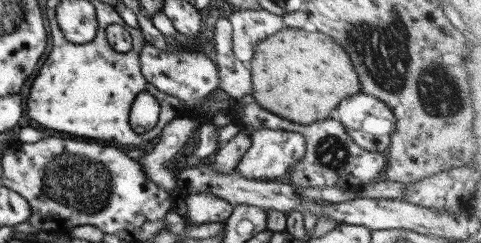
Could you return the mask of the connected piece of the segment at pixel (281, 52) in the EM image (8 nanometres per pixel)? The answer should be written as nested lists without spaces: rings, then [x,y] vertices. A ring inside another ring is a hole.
[[[283,28],[257,42],[249,62],[251,96],[267,112],[295,124],[312,124],[327,118],[341,98],[359,94],[353,68],[333,38],[319,31]]]

